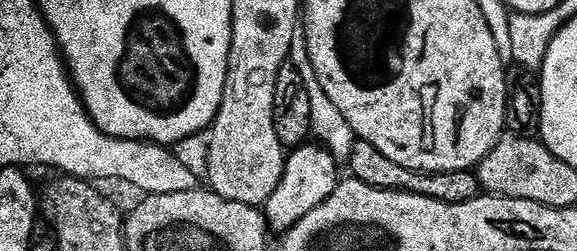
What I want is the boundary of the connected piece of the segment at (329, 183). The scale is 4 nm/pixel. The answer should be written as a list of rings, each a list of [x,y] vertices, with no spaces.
[[[311,146],[294,148],[286,156],[281,181],[277,189],[273,189],[273,197],[269,197],[265,204],[265,214],[272,232],[285,233],[294,223],[301,221],[305,213],[313,213],[313,209],[329,198],[341,182],[337,160],[327,152],[326,147]]]

